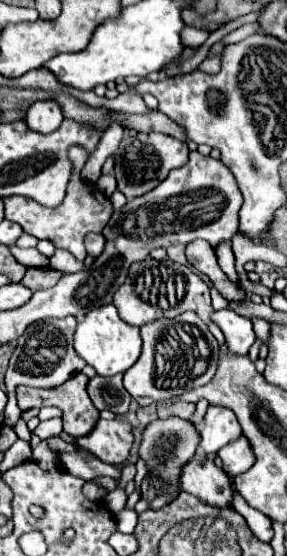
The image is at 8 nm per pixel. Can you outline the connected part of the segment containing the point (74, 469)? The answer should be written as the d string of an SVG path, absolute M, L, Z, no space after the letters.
M76 448L76 452L66 452L60 456L60 462L64 466L64 470L68 474L74 474L78 478L84 478L86 482L90 480L96 480L96 478L102 478L102 476L108 476L112 480L120 480L120 470L116 466L110 466L110 464L104 464L100 460L96 460L96 456L92 454L84 454L80 448Z

